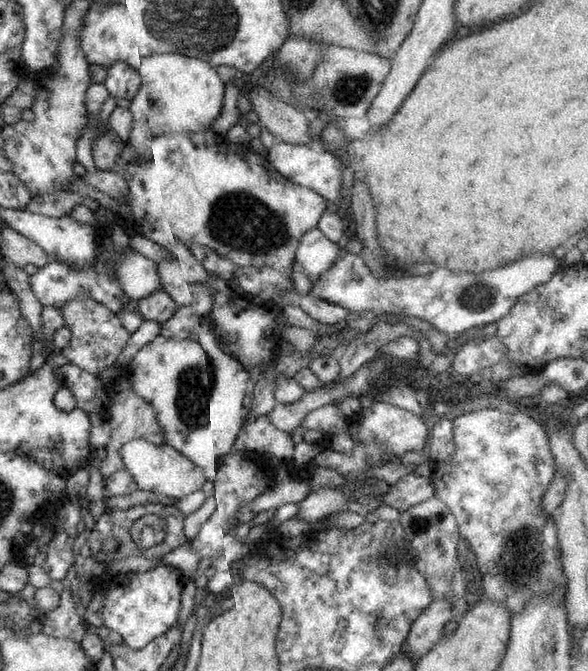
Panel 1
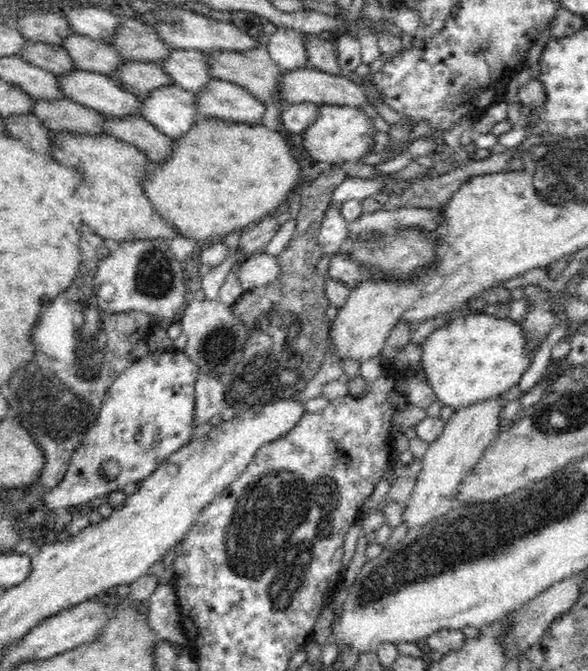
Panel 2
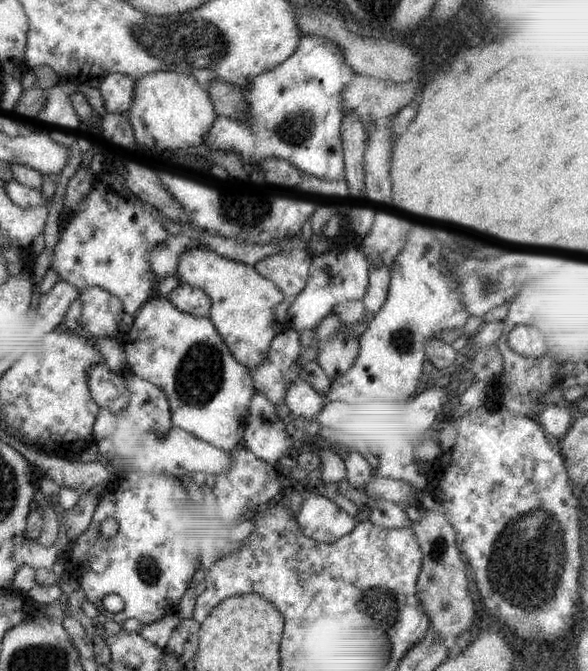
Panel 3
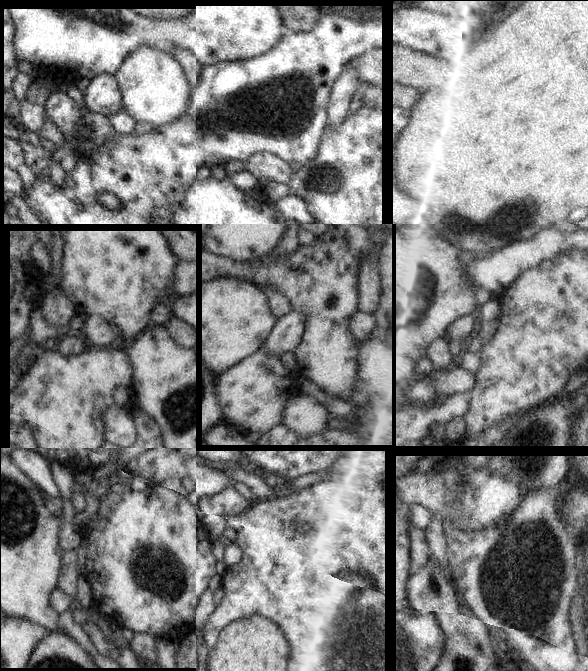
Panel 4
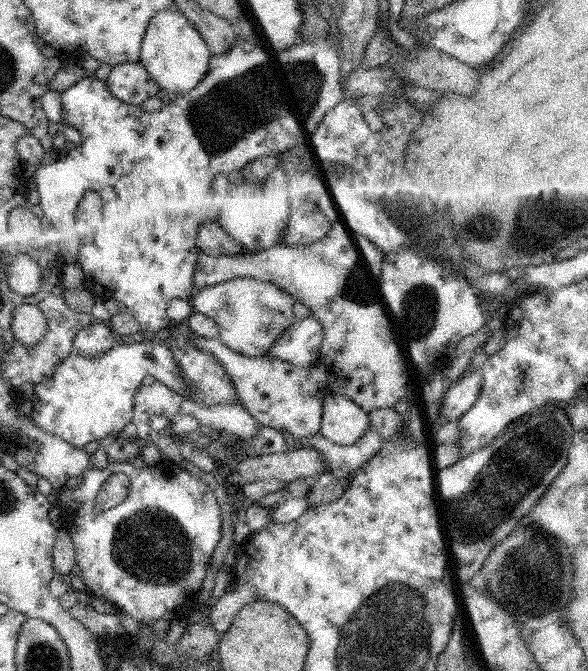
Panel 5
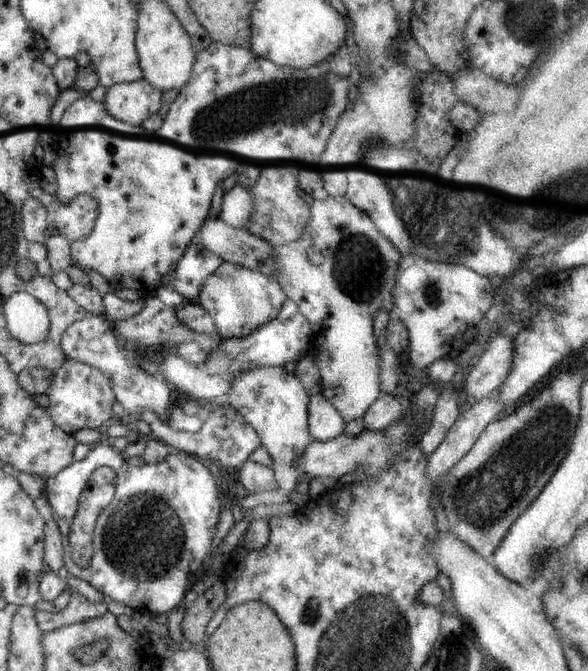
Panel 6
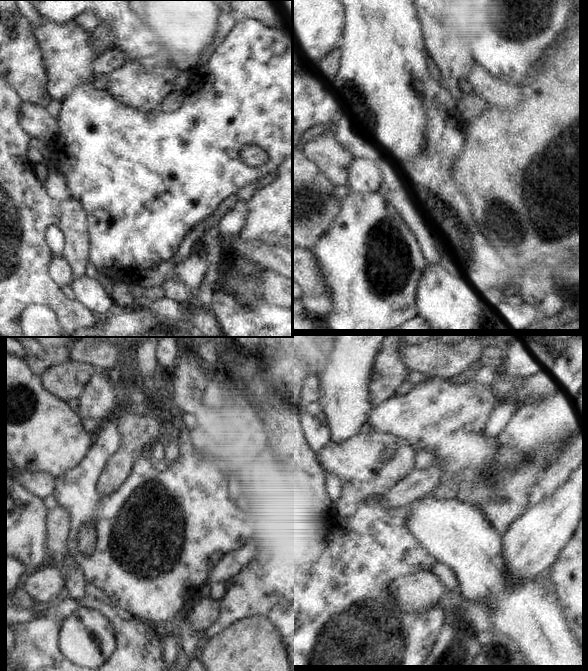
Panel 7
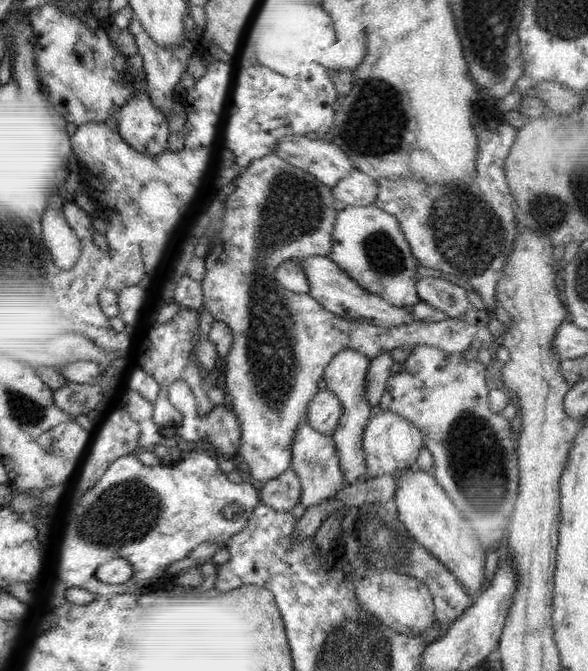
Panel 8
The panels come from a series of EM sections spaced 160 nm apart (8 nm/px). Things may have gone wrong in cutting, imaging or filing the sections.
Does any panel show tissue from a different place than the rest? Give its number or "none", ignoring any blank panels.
2

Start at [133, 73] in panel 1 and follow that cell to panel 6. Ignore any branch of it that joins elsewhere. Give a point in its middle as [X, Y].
[131, 102]

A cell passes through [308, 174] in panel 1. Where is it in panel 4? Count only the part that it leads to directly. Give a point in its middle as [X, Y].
[343, 186]

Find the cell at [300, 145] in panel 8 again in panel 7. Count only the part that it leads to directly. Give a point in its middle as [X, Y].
[329, 158]

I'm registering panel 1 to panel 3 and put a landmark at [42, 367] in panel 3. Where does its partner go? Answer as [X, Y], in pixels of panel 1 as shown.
[42, 387]

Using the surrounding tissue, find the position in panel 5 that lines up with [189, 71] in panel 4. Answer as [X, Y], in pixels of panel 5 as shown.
[218, 54]

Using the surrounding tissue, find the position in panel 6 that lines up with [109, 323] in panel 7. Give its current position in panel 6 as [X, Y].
[108, 323]

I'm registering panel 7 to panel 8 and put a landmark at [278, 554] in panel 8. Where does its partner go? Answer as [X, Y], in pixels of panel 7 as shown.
[279, 580]

